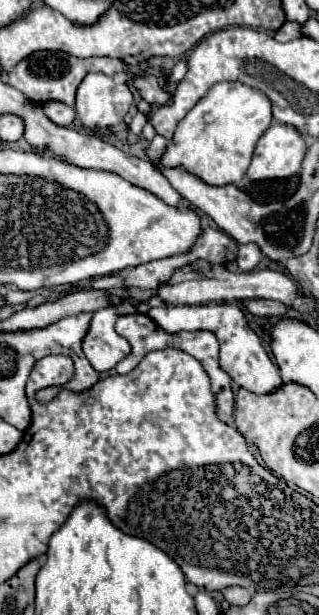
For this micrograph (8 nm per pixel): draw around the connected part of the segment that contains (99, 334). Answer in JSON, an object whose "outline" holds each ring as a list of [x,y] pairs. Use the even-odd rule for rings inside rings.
{"outline":[[[125,302],[123,306],[107,306],[93,314],[91,328],[83,338],[83,352],[97,372],[115,368],[125,356],[131,354],[131,344],[115,332],[115,320],[123,314],[133,314],[135,304]]]}

